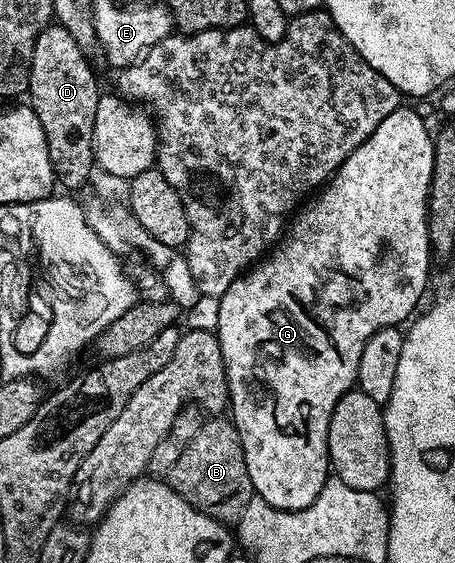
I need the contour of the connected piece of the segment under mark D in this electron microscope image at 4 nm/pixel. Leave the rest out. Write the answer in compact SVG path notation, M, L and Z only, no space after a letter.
M50 23L39 35L35 43L35 51L29 68L29 87L27 90L28 104L32 105L35 115L39 115L39 123L43 123L43 131L47 135L47 151L51 155L51 167L56 184L62 190L81 189L89 181L89 176L95 173L93 159L93 128L95 127L95 111L97 110L97 77L89 66L90 58L71 39L68 31L62 25Z

